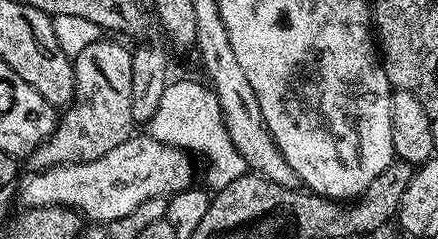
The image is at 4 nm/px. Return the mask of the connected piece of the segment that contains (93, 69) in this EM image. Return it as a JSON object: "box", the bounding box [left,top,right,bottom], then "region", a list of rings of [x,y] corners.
{"box":[28,39,135,170],"region":[[[100,39],[96,43],[84,47],[80,55],[73,58],[74,62],[74,100],[65,106],[66,113],[57,118],[50,137],[36,151],[32,151],[28,158],[28,164],[31,170],[51,169],[57,165],[75,165],[84,163],[92,159],[100,159],[100,155],[108,155],[112,147],[120,147],[132,136],[132,130],[135,128],[132,119],[132,59],[131,50],[125,49],[121,45],[123,42],[118,39]]]}

